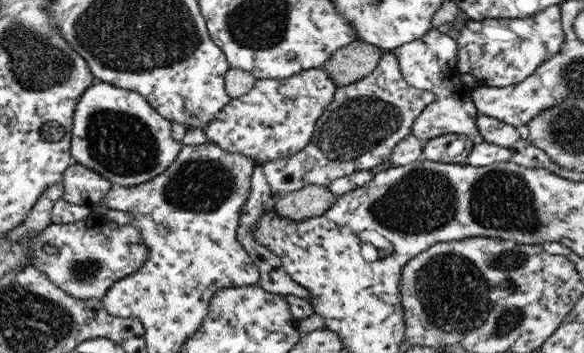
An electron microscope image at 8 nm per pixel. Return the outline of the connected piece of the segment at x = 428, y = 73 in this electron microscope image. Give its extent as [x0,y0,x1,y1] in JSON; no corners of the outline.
[392,28,484,144]

